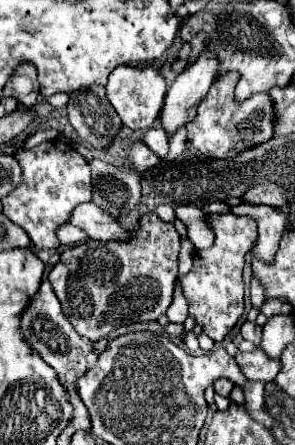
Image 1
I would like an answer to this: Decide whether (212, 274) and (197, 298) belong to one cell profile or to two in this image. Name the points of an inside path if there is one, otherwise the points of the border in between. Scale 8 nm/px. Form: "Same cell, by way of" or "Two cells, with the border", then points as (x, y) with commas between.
Same cell, by way of (205, 286)

